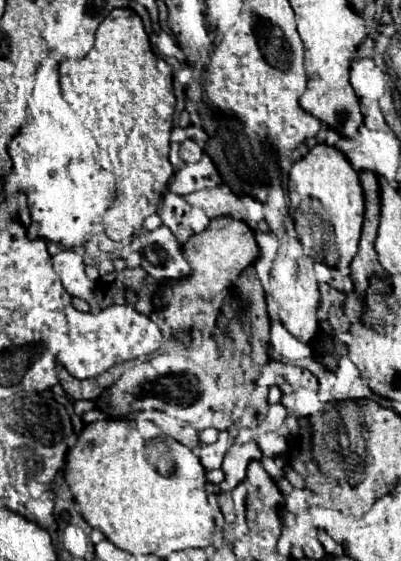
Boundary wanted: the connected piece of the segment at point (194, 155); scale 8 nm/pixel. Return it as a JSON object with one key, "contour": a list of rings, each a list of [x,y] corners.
{"contour":[[[187,139],[187,141],[183,141],[181,143],[181,151],[179,151],[179,155],[181,155],[181,159],[185,161],[185,163],[197,163],[199,159],[201,159],[201,149],[199,149],[199,145],[195,143],[195,141],[191,141],[191,139]]]}

